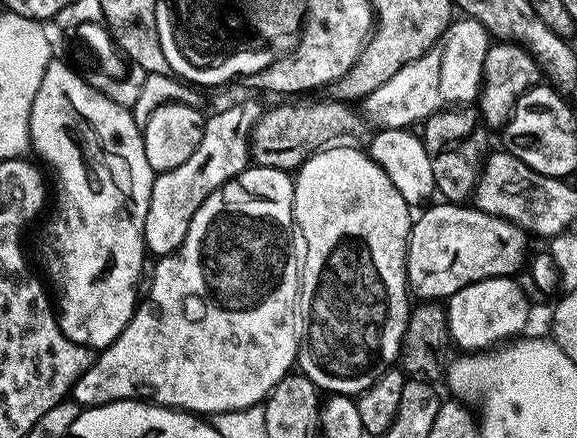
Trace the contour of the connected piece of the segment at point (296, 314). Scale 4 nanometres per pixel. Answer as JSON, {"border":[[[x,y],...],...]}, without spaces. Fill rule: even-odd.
{"border":[[[250,166],[244,168],[235,180],[229,180],[206,198],[203,206],[195,210],[195,218],[191,218],[191,226],[187,230],[187,238],[183,238],[176,253],[157,260],[153,284],[147,288],[147,294],[153,299],[149,316],[144,316],[144,311],[141,310],[134,312],[133,319],[127,322],[119,338],[115,338],[113,344],[100,349],[96,353],[93,365],[75,382],[71,396],[82,409],[98,408],[100,404],[114,404],[117,400],[140,398],[145,402],[164,404],[170,408],[179,408],[194,414],[234,412],[249,408],[253,404],[261,404],[272,392],[274,386],[294,371],[297,353],[301,351],[303,343],[303,301],[301,299],[303,245],[293,217],[293,181],[294,177],[286,169]]]}

